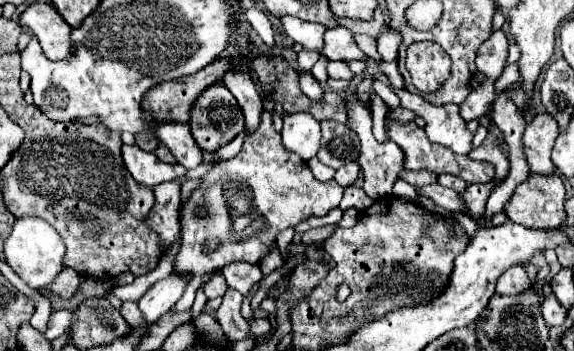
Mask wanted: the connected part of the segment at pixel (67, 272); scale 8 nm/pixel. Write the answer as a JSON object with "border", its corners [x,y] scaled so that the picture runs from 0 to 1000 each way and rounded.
{"border":[[[110,766],[106,783],[99,783],[99,795],[82,818],[82,829],[99,835],[99,840],[106,840],[110,852],[124,852],[124,846],[131,840],[131,829],[134,829],[138,801],[141,801],[141,789],[138,789],[134,772],[127,772],[127,766]]]}

